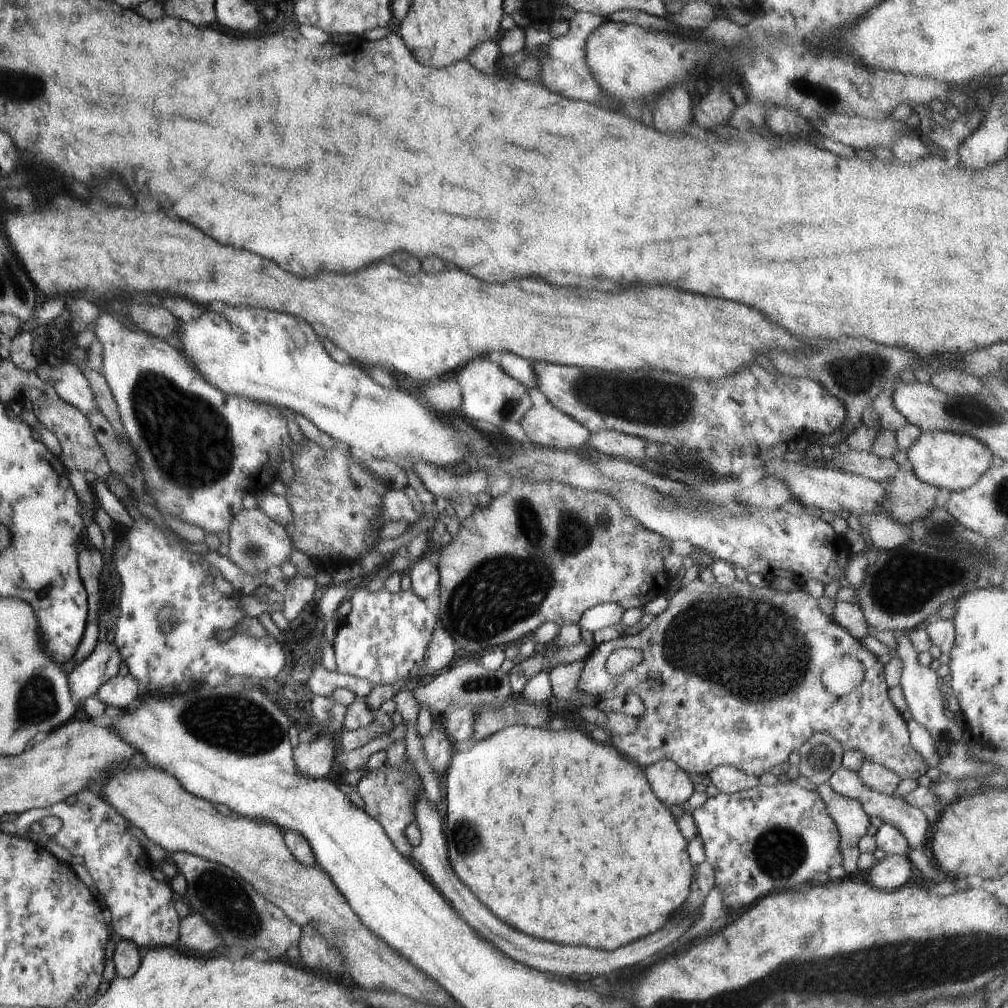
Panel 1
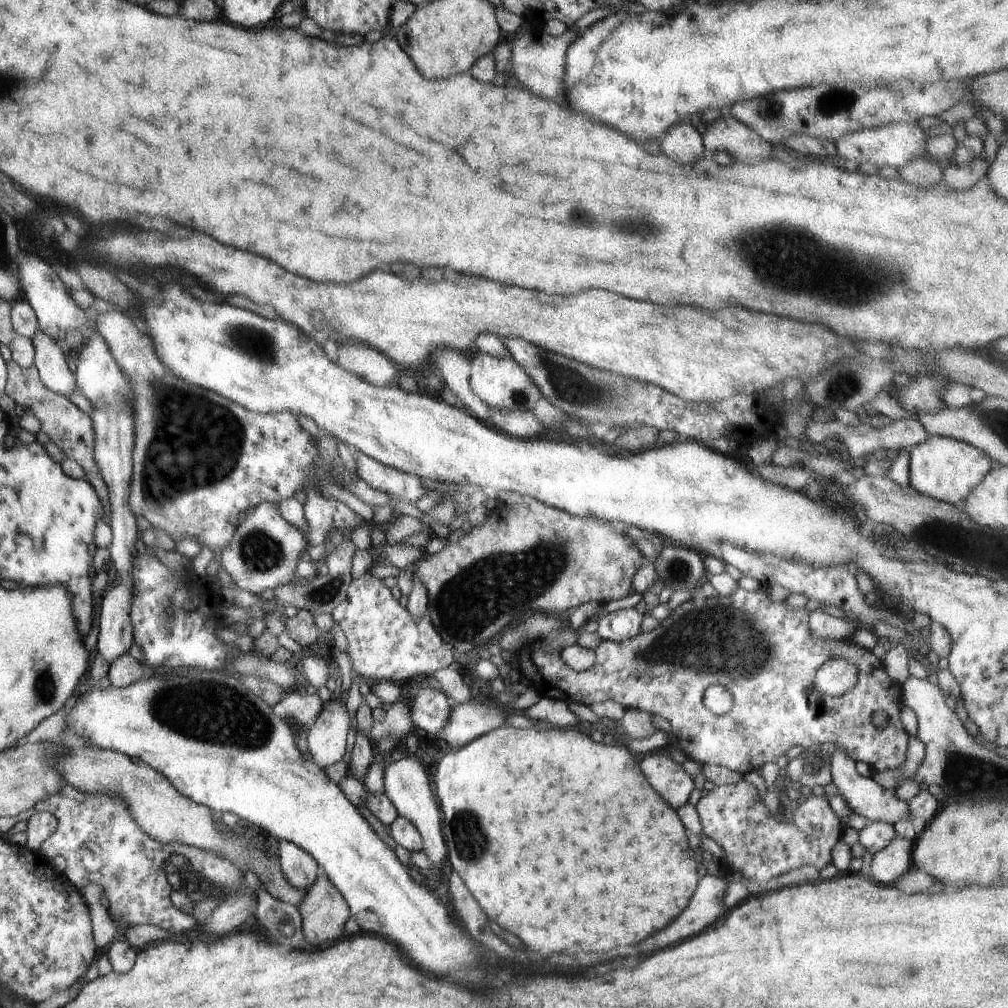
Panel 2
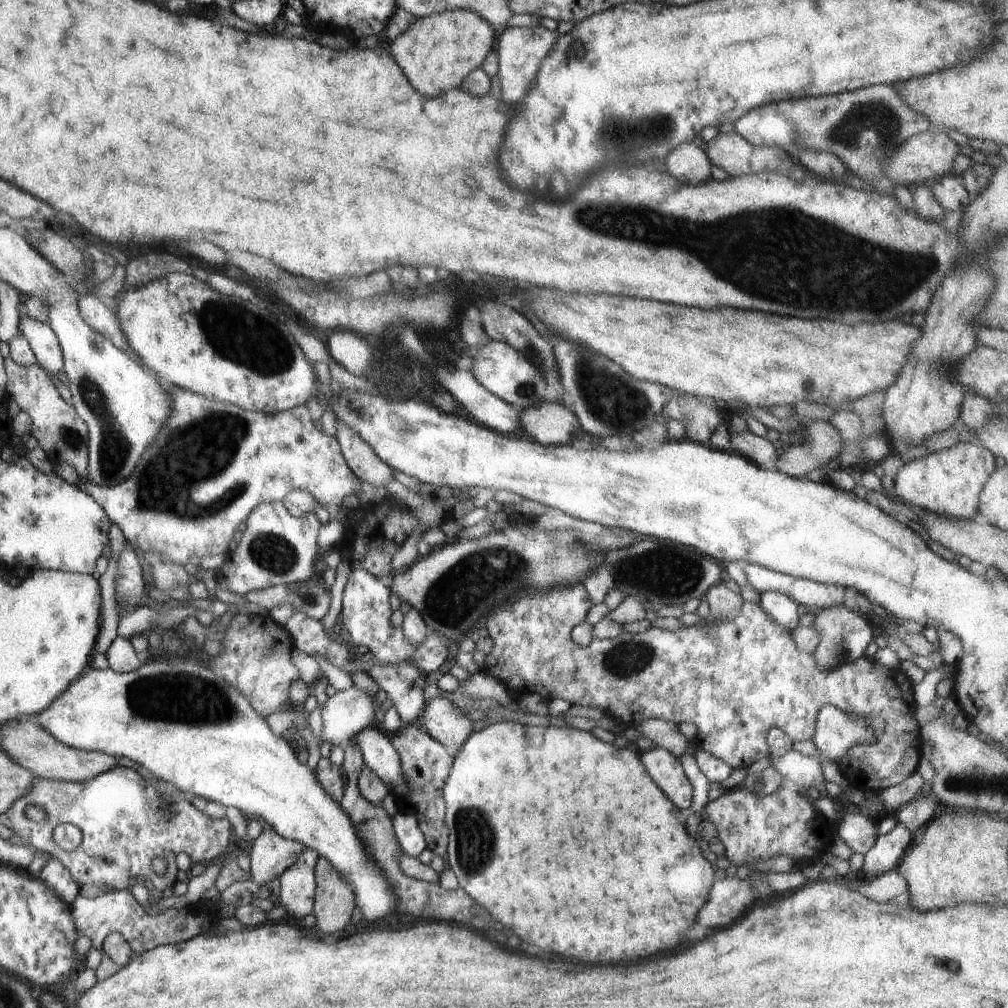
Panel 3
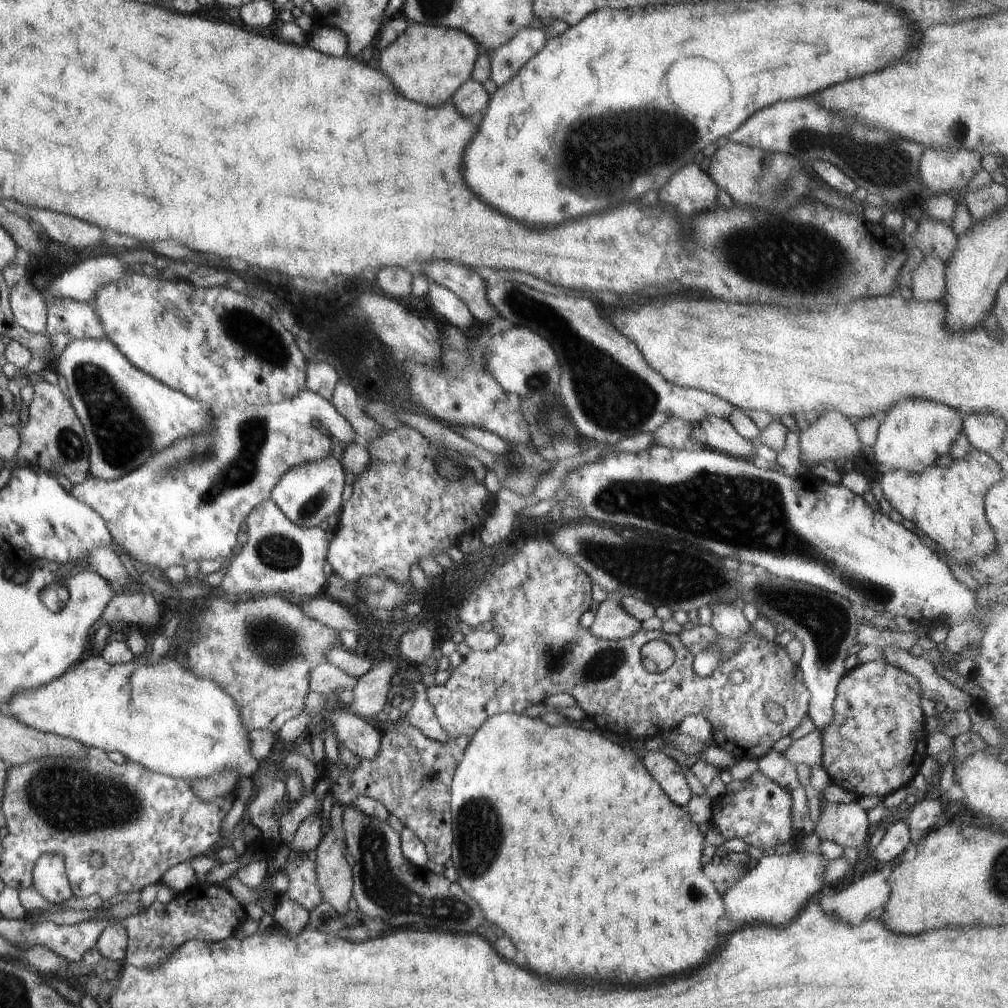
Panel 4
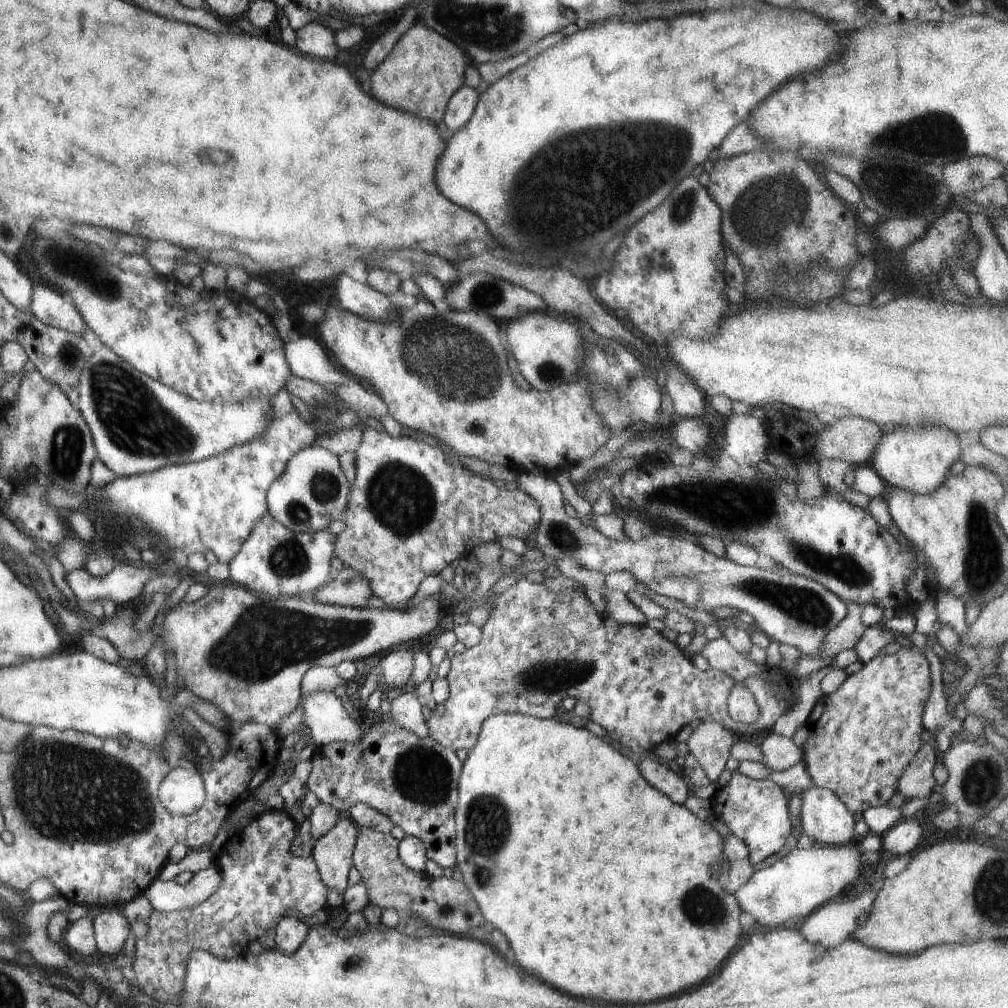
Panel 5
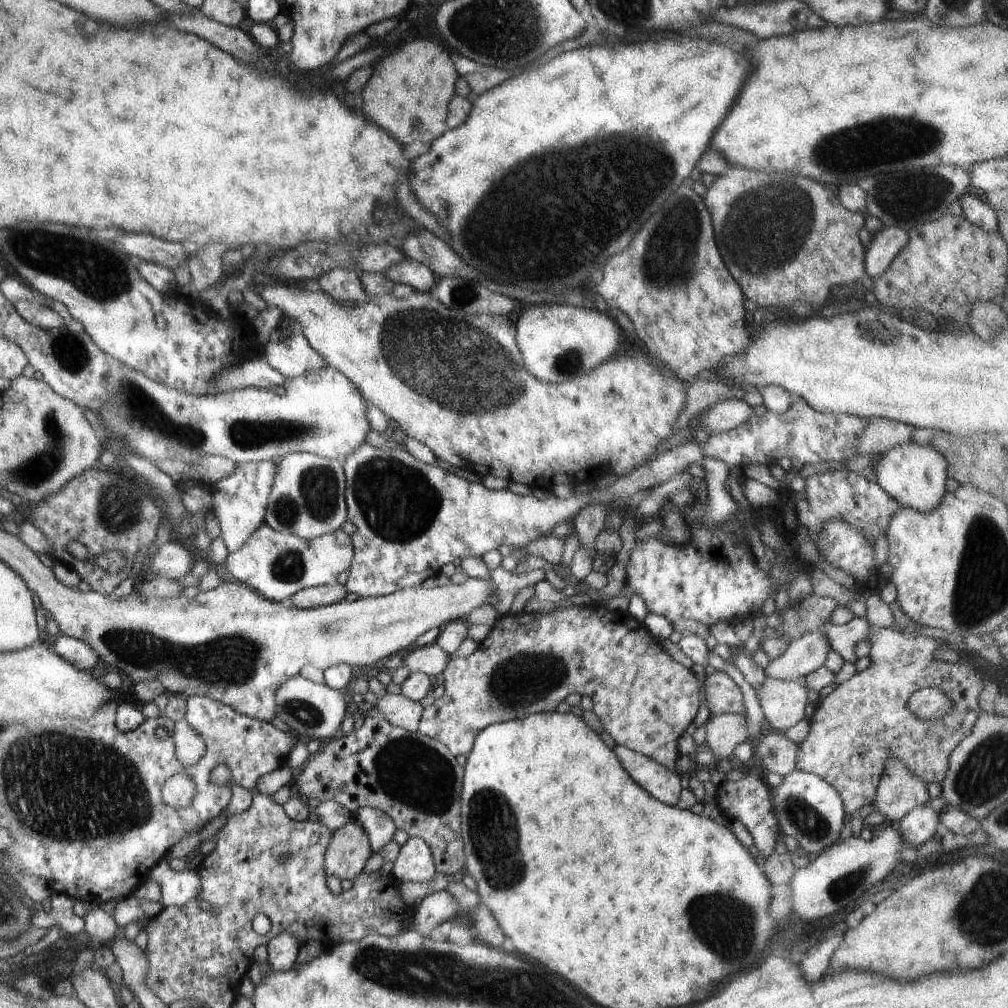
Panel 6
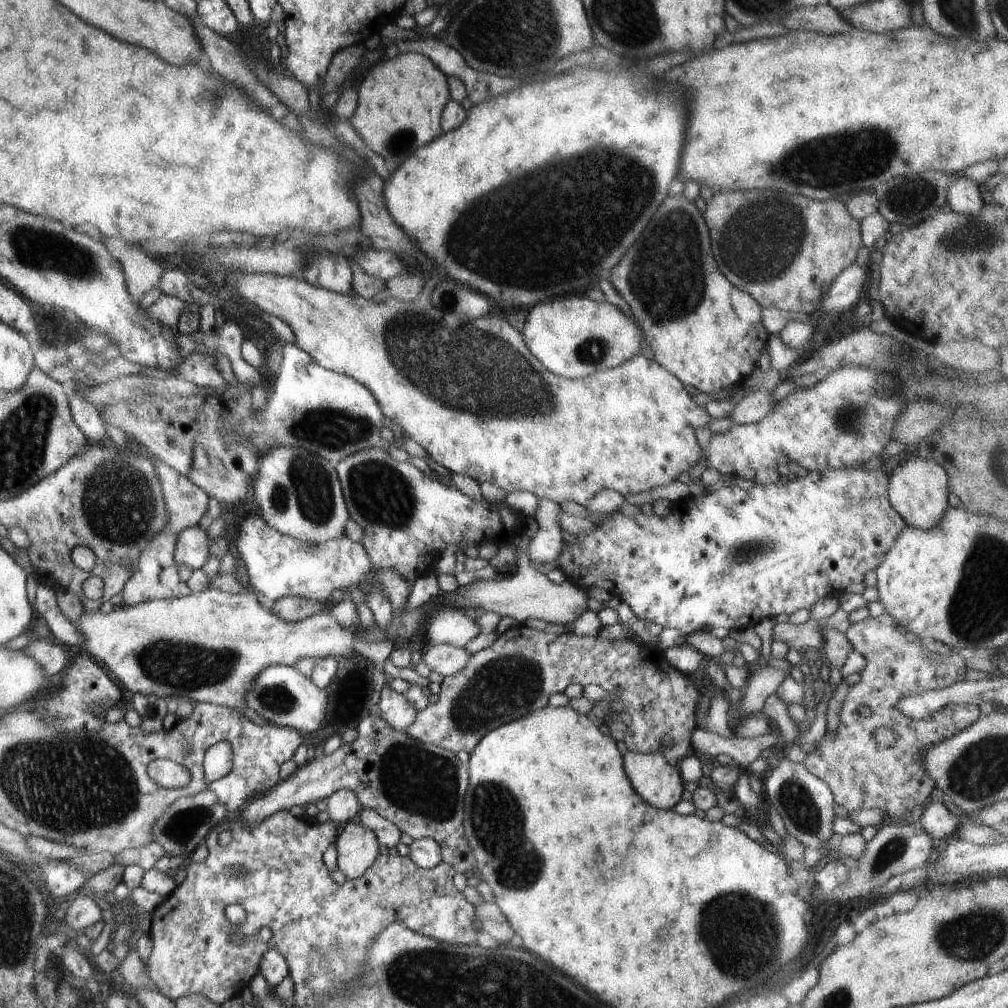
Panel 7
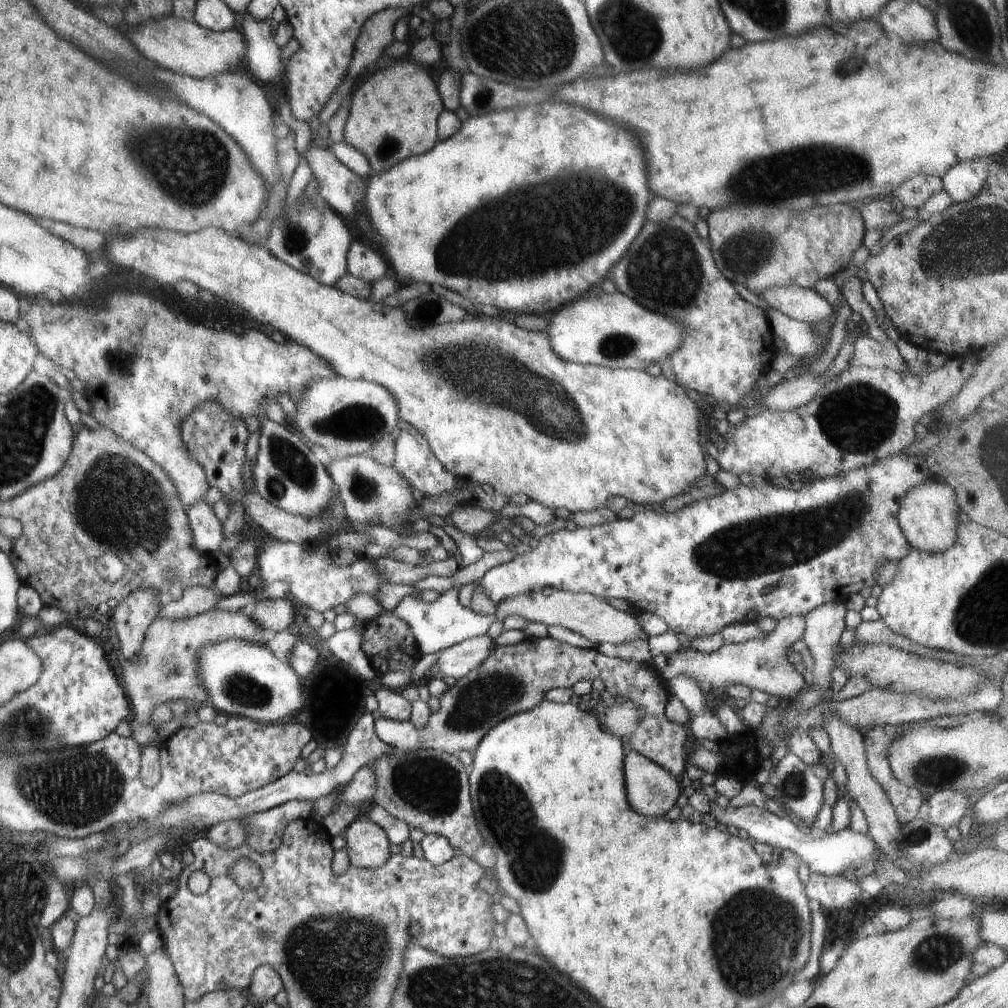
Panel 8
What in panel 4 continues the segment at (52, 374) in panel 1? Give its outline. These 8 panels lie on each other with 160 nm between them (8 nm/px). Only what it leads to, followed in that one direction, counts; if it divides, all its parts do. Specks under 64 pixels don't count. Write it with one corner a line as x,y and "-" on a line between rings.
24,281
23,284
11,286
11,289
9,289
9,303
16,322
22,328
34,335
48,335
46,302
31,282
28,284

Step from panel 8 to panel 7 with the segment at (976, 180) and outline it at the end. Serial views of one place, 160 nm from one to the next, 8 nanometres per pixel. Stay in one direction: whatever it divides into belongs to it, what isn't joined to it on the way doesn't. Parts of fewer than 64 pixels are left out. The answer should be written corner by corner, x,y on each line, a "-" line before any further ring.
966,175
953,178
946,191
946,200
948,209
968,216
979,215
984,206
980,186

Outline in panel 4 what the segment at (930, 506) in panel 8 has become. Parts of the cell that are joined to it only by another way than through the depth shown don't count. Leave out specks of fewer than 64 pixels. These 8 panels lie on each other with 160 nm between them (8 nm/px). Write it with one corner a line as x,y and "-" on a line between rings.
904,399
884,414
872,447
881,471
903,470
919,475
933,467
940,456
948,454
958,435
963,432
960,414
949,406
929,400

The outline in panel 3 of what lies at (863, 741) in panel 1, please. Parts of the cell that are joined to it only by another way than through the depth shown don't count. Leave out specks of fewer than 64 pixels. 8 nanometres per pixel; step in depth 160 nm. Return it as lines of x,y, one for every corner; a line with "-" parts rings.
576,583
575,585
552,585
544,590
534,587
519,599
512,602
506,601
503,605
496,607
485,618
486,630
488,630
489,635
493,638
494,644
493,649
486,655
485,667
482,673
492,676
492,678
496,678
498,682
501,682
505,686
509,698
513,700
518,700
523,694
540,694
544,701
547,702
550,702
554,698
562,698
562,700
569,702
570,705
581,704
590,706
590,708
602,708
605,716
619,721
626,727
636,728
644,719
662,719
663,721
677,725
683,722
693,722
697,728
696,747
700,747
702,750
712,754
712,756
723,760
734,770
748,769
754,762
760,762
760,760
764,760
764,758
770,756
767,734
774,727
782,730
793,743
796,741
813,740
818,709
822,705
832,705
851,717
858,716
865,719
865,722
872,726
873,735
875,736
872,741
856,743
854,749
848,750
845,754
842,764
837,766
840,772
846,776
850,785
856,786
856,788
863,789
864,791
879,792
886,787
904,782
906,778
917,770
918,762
922,757
921,746
924,740
915,715
916,706
914,702
913,684
905,676
904,672
902,672
902,669
886,668
886,666
876,660
858,657
854,662
822,673
816,668
813,653
801,653
794,644
791,634
785,628
780,627
777,622
774,622
774,619
767,618
760,603
757,604
750,601
744,601
741,613
729,621
716,621
713,617
702,618
704,621
702,628
683,626
676,632
665,631
664,629
651,626
643,633
632,634
631,632
622,632
613,639
608,640
593,638
588,646
581,647
572,639
570,640
570,610
590,610
592,606
593,602
590,600
584,585
582,583

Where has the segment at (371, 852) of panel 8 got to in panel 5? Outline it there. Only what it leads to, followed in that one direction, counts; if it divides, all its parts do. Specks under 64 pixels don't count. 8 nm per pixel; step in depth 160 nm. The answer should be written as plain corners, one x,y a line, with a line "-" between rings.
340,814
334,826
326,835
313,843
311,853
318,873
327,889
343,894
348,884
350,869
354,867
352,854
356,847
359,827
345,814

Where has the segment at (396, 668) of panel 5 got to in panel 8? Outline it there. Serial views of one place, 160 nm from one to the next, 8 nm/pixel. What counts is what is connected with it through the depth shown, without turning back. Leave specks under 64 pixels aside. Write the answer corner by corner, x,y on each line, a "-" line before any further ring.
488,635
473,637
438,652
439,658
436,664
444,676
459,680
469,674
470,670
480,666
480,662
486,660
486,656
492,654
496,646

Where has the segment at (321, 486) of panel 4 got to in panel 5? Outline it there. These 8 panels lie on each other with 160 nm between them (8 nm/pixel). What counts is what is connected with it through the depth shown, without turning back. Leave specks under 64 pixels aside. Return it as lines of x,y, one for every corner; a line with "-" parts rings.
308,446
290,458
284,474
270,486
267,510
291,532
327,531
333,521
342,519
349,502
350,488
338,457
320,446

